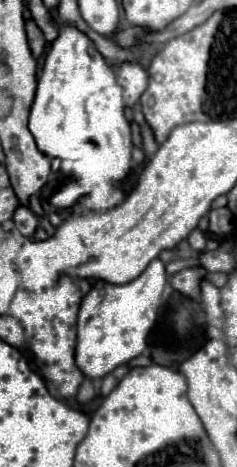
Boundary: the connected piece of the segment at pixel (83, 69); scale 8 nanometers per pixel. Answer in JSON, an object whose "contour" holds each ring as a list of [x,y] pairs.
{"contour":[[[59,25],[59,35],[51,43],[49,53],[45,57],[35,101],[31,107],[29,129],[37,141],[39,151],[43,151],[45,155],[59,159],[73,159],[73,161],[79,159],[83,163],[89,163],[89,167],[93,167],[107,181],[119,183],[131,171],[133,143],[131,143],[131,127],[125,117],[125,105],[121,97],[123,89],[119,87],[113,75],[115,75],[113,67],[103,59],[103,55],[97,51],[93,41],[83,31],[79,31],[75,25]]]}

